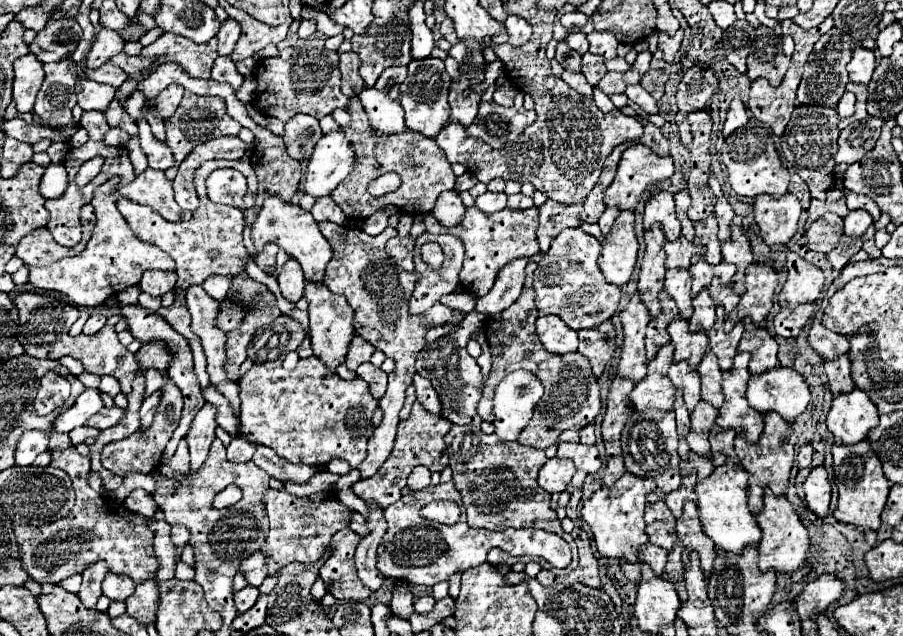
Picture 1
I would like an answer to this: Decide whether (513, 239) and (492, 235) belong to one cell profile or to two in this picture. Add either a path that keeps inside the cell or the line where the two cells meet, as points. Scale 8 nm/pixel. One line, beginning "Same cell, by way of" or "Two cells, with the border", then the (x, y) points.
Same cell, by way of (506, 234)

